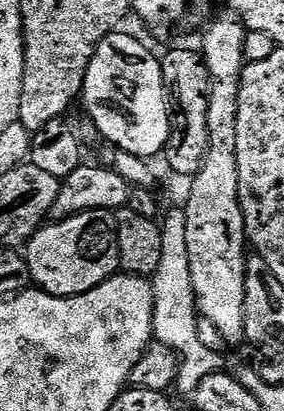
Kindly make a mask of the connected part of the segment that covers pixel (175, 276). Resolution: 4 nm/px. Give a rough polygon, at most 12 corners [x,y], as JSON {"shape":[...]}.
{"shape":[[187,219],[161,225],[153,336],[181,358],[176,392],[192,395],[222,368],[199,339],[187,263]]}

